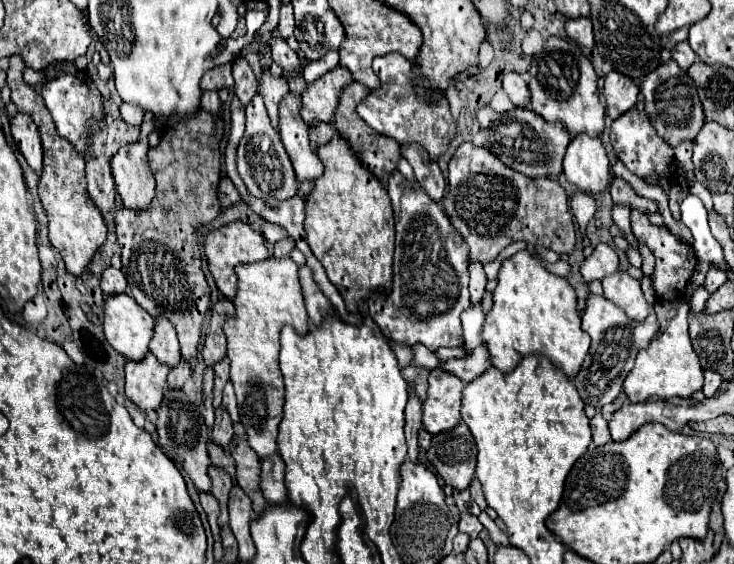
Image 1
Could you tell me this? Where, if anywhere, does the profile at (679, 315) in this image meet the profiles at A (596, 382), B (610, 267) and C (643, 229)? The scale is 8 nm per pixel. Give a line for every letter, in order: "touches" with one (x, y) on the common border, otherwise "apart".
A: touches (634, 362)
B: apart
C: touches (670, 300)

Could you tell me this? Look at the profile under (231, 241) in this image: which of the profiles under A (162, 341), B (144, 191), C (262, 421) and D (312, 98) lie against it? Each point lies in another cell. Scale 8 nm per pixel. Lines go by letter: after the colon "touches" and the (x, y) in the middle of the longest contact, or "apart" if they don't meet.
A: apart
B: apart
C: touches (236, 274)
D: apart

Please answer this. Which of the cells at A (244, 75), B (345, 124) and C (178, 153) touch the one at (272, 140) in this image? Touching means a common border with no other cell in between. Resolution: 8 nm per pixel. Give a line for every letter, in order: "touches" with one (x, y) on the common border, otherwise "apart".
A: touches (251, 100)
B: apart
C: apart

